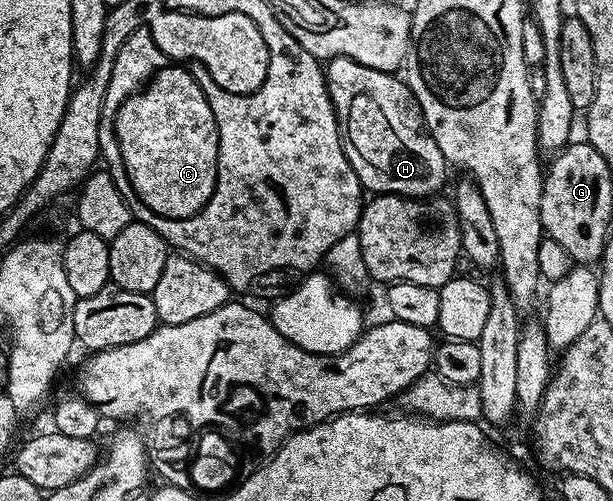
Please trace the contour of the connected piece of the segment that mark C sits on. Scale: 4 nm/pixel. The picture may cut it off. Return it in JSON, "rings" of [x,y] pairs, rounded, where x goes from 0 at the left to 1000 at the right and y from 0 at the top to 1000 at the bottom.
{"rings":[[[261,134],[228,188],[204,192],[188,224],[188,279],[225,399],[263,433],[300,439],[325,425],[352,375],[359,267],[339,192],[307,134]]]}

